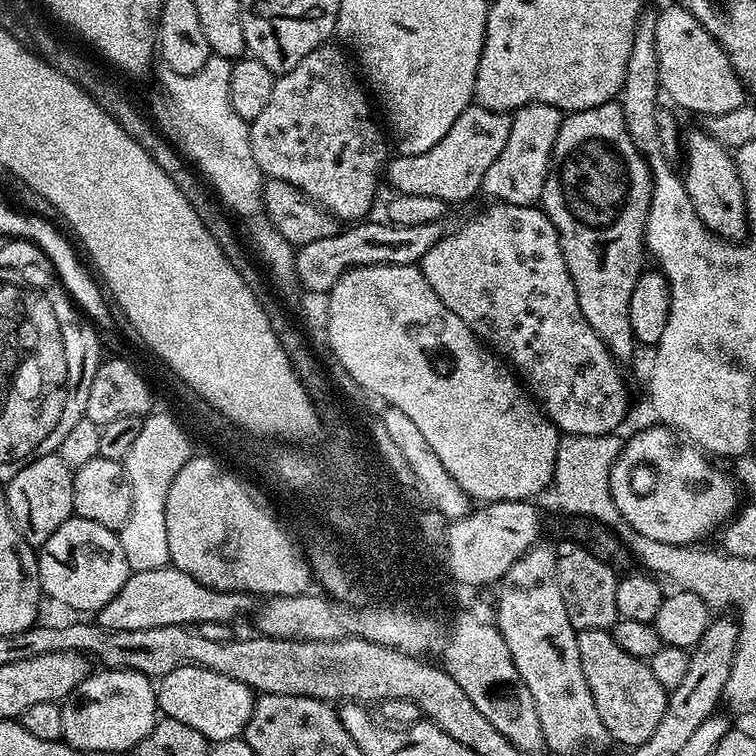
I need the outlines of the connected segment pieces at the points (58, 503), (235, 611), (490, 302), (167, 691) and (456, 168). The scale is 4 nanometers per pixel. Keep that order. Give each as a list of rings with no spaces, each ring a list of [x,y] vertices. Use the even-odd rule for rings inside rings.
[[[58,454],[43,456],[30,462],[12,480],[7,481],[6,495],[8,498],[8,513],[20,535],[28,539],[33,546],[43,546],[46,538],[62,526],[62,522],[73,519],[72,511],[72,477],[73,469],[62,462]]]
[[[169,566],[158,570],[132,572],[122,586],[122,590],[118,590],[118,594],[114,594],[114,598],[110,598],[110,602],[106,602],[106,606],[100,608],[98,622],[110,630],[146,630],[147,628],[165,628],[171,624],[185,626],[224,624],[227,620],[236,620],[239,616],[246,615],[252,608],[252,600],[253,597],[246,592],[222,592],[218,588],[208,588],[181,568]]]
[[[508,204],[499,210],[501,212],[496,212],[493,216],[486,217],[485,220],[476,220],[473,224],[462,227],[458,232],[452,233],[451,231],[446,234],[430,250],[426,250],[426,254],[418,261],[420,273],[426,278],[426,282],[430,282],[434,294],[438,294],[438,298],[442,298],[442,302],[446,302],[446,306],[450,310],[454,310],[454,314],[458,314],[458,318],[462,318],[462,322],[466,322],[466,326],[470,326],[470,330],[476,335],[477,340],[487,345],[493,353],[499,354],[501,357],[508,356],[504,357],[507,363],[519,373],[527,391],[535,397],[548,419],[556,425],[561,433],[569,436],[604,436],[615,433],[616,427],[624,420],[626,408],[624,388],[620,385],[620,378],[616,374],[616,368],[612,362],[614,358],[608,346],[592,329],[590,322],[586,322],[586,318],[578,306],[578,294],[574,290],[570,270],[564,261],[564,251],[560,245],[558,230],[539,207]]]
[[[187,664],[170,674],[159,677],[156,688],[159,711],[169,720],[186,722],[194,726],[209,742],[235,740],[248,725],[254,703],[253,689],[221,672],[201,668],[199,664]]]
[[[473,102],[454,118],[454,126],[450,126],[446,135],[434,142],[426,154],[397,155],[391,159],[386,166],[387,183],[389,180],[399,194],[426,194],[426,198],[438,198],[448,206],[460,204],[483,189],[486,170],[490,170],[494,158],[502,154],[502,146],[506,146],[506,138],[510,138],[511,125],[509,113],[481,108]]]

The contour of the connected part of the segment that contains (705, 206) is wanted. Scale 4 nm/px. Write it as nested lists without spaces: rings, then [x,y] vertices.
[[[707,131],[692,132],[686,138],[684,136],[683,150],[684,192],[688,195],[687,203],[695,219],[705,224],[717,236],[728,240],[741,237],[748,225],[748,211],[733,153],[716,141]]]

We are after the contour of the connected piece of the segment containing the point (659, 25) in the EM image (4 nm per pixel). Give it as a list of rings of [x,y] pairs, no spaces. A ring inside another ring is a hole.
[[[672,6],[655,17],[658,84],[680,108],[715,118],[745,103],[744,82],[735,72],[723,45],[711,36],[706,26],[688,8]]]

